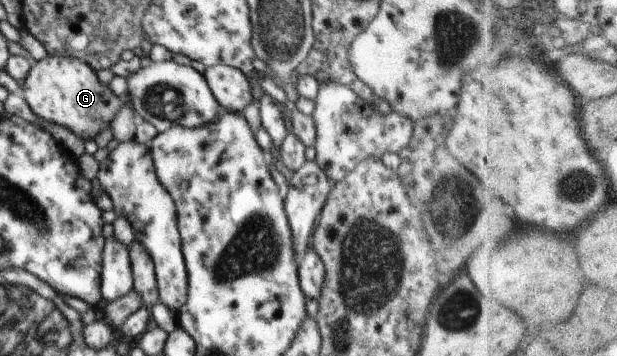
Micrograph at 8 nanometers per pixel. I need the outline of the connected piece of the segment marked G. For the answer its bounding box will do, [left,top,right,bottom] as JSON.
[22,55,123,141]

